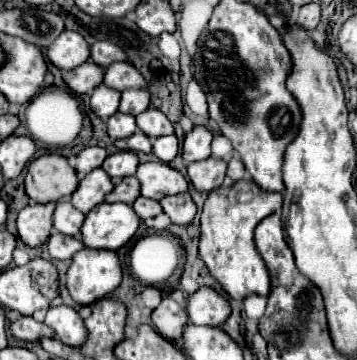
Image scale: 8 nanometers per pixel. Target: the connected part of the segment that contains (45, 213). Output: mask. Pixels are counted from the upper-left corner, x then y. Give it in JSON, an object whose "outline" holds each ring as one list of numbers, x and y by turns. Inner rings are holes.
{"outline":[[29,202,17,216,17,230,21,240,35,248,35,246,43,246,49,240,51,228,53,228,53,210,55,204,37,204,37,202]]}

